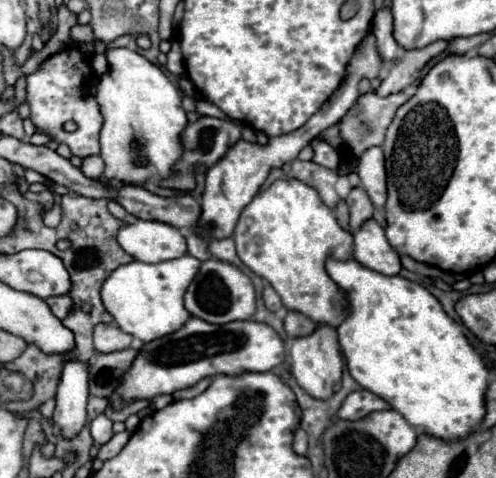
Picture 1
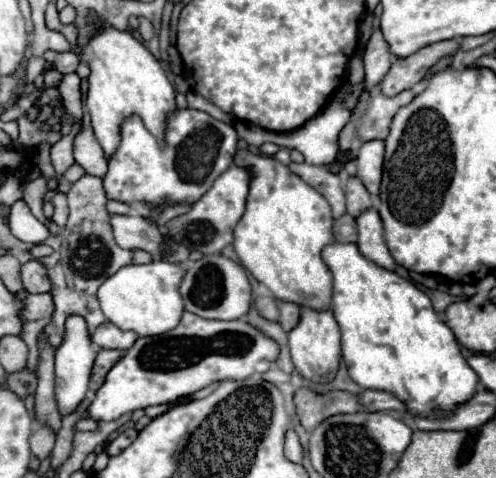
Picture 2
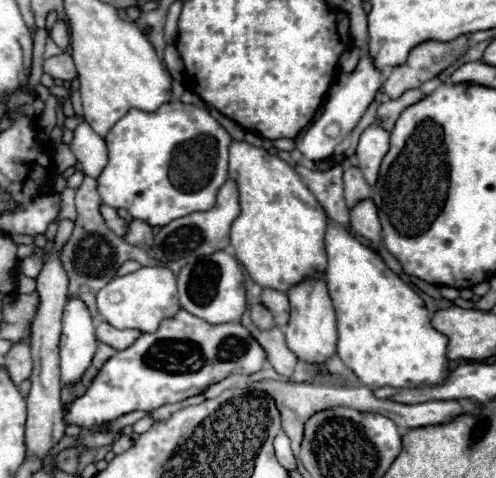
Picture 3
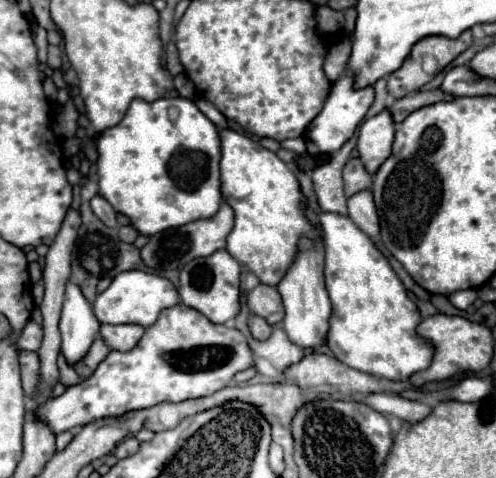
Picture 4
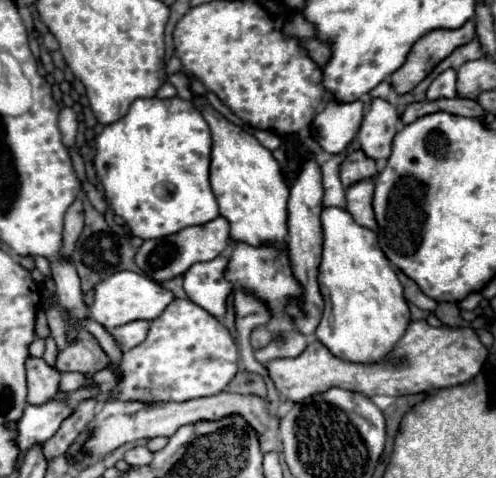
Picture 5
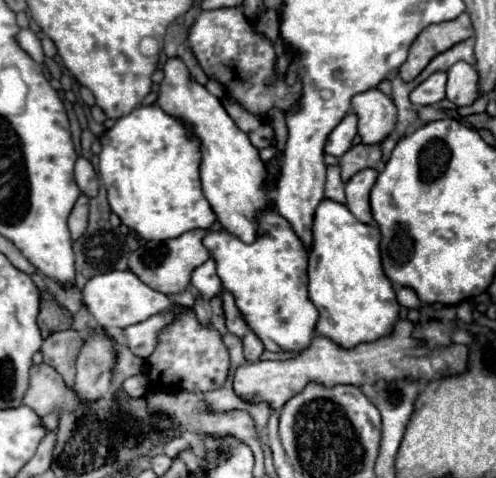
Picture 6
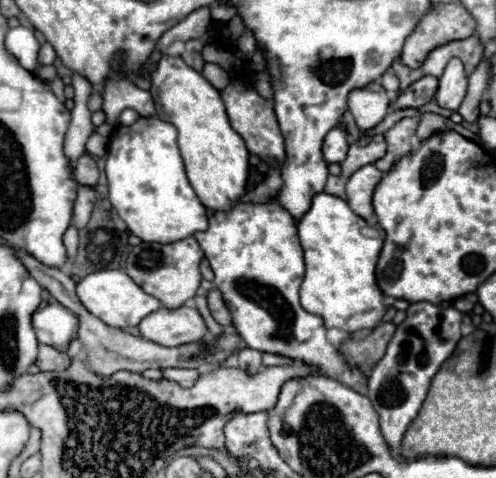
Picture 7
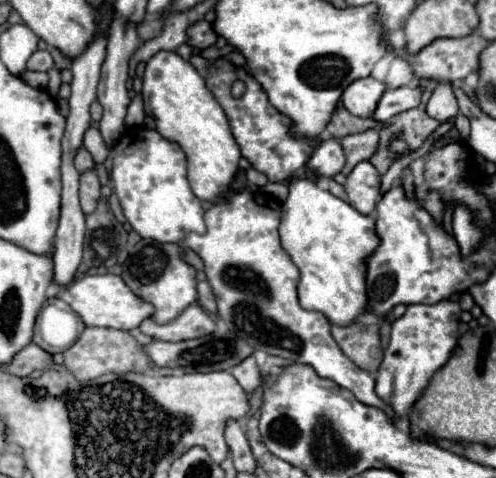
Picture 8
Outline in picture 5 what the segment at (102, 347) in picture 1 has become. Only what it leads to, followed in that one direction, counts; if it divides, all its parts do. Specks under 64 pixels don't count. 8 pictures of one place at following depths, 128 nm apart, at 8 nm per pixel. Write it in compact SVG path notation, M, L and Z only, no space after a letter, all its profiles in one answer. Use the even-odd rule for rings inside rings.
M136 320L136 322L128 322L124 326L118 326L118 328L112 328L110 334L112 338L116 340L118 348L122 352L126 350L132 350L134 346L142 344L146 340L146 334L148 334L148 328L150 328L150 322L146 320Z

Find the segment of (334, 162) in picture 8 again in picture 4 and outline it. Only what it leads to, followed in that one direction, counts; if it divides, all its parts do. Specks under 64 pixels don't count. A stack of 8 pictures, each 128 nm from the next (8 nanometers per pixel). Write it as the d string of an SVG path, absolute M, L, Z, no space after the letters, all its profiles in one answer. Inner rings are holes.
M346 72L344 76L340 76L334 84L332 90L324 102L322 112L312 120L312 124L308 126L306 132L306 148L308 154L318 156L318 154L330 154L342 148L342 144L352 138L356 126L362 122L362 118L366 116L370 104L374 102L374 88L354 88L354 76L350 72Z

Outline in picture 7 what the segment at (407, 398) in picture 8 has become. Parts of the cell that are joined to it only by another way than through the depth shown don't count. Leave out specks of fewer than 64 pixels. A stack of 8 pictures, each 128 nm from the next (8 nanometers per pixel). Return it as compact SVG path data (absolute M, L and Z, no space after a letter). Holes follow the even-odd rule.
M430 302L410 304L406 310L406 320L398 324L384 358L368 376L368 398L380 416L380 430L392 456L400 456L400 442L408 430L408 424L416 418L424 402L432 376L454 352L458 340L462 338L460 320L462 312L458 312L454 306L436 306Z

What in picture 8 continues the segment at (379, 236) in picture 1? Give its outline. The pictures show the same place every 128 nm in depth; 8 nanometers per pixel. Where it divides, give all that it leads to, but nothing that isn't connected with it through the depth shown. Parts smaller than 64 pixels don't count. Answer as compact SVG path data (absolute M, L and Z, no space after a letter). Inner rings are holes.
M360 162L350 174L344 184L350 204L362 212L372 214L376 202L380 198L380 174L370 162Z

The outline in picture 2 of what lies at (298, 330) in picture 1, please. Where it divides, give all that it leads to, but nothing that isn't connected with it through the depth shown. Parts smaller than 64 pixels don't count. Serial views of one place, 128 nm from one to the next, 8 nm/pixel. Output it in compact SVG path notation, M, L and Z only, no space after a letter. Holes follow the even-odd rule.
M278 302L278 308L280 308L280 324L286 332L290 332L298 320L300 320L300 308L296 304L290 304L290 302Z

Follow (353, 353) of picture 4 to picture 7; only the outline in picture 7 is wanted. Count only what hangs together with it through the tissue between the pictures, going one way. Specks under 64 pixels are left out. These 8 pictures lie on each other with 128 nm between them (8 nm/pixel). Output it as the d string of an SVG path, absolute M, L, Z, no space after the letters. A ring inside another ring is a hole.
M326 192L312 198L310 210L296 226L306 262L306 276L300 288L302 306L322 316L326 328L340 328L348 334L376 328L388 310L384 294L376 284L376 264L384 244L384 230L380 226L378 230L372 228L350 210L346 200Z

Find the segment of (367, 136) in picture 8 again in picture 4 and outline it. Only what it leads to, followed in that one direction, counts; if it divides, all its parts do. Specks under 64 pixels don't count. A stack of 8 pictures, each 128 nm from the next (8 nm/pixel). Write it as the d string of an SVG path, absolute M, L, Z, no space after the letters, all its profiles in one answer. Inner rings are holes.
M360 158L348 160L348 164L344 166L344 192L346 192L346 196L368 190L370 186L372 186L372 176L364 170Z

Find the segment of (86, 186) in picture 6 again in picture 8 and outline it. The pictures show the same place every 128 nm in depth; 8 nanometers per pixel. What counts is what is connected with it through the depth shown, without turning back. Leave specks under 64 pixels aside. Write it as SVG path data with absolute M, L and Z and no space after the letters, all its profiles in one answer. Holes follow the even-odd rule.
M80 148L80 150L78 150L74 164L76 164L76 170L78 170L80 174L84 174L84 172L88 172L88 170L94 168L94 160L92 160L92 156L90 156L90 152L88 152L86 148Z

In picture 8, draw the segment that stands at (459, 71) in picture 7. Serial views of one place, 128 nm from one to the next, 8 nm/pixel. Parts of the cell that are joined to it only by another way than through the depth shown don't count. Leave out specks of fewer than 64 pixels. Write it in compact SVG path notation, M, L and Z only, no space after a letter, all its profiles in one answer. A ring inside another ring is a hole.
M440 82L434 88L432 98L428 100L428 114L440 122L446 122L458 114L458 104L452 92L452 82Z

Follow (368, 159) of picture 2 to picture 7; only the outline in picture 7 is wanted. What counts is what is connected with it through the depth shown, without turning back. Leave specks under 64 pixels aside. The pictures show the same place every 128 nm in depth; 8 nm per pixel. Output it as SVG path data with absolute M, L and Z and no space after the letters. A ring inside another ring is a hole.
M372 82L348 96L348 110L352 112L360 132L372 130L390 112L390 98L380 82Z

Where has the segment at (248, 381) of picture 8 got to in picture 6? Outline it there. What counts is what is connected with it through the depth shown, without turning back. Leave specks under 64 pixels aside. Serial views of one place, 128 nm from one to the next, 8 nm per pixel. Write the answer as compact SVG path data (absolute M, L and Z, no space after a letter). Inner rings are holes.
M248 332L244 336L244 356L248 362L256 362L260 358L260 354L264 352L264 344L258 340L258 336L254 332Z

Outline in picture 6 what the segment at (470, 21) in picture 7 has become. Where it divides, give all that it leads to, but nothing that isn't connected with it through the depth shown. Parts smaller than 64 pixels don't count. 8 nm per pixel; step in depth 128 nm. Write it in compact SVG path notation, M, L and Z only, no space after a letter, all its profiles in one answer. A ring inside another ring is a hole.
M464 12L456 20L442 22L442 24L432 24L420 32L420 36L412 42L412 48L408 52L408 60L398 68L398 76L404 82L414 80L426 66L428 62L438 56L440 52L446 52L454 44L468 40L474 36L474 28L470 22L470 16Z

